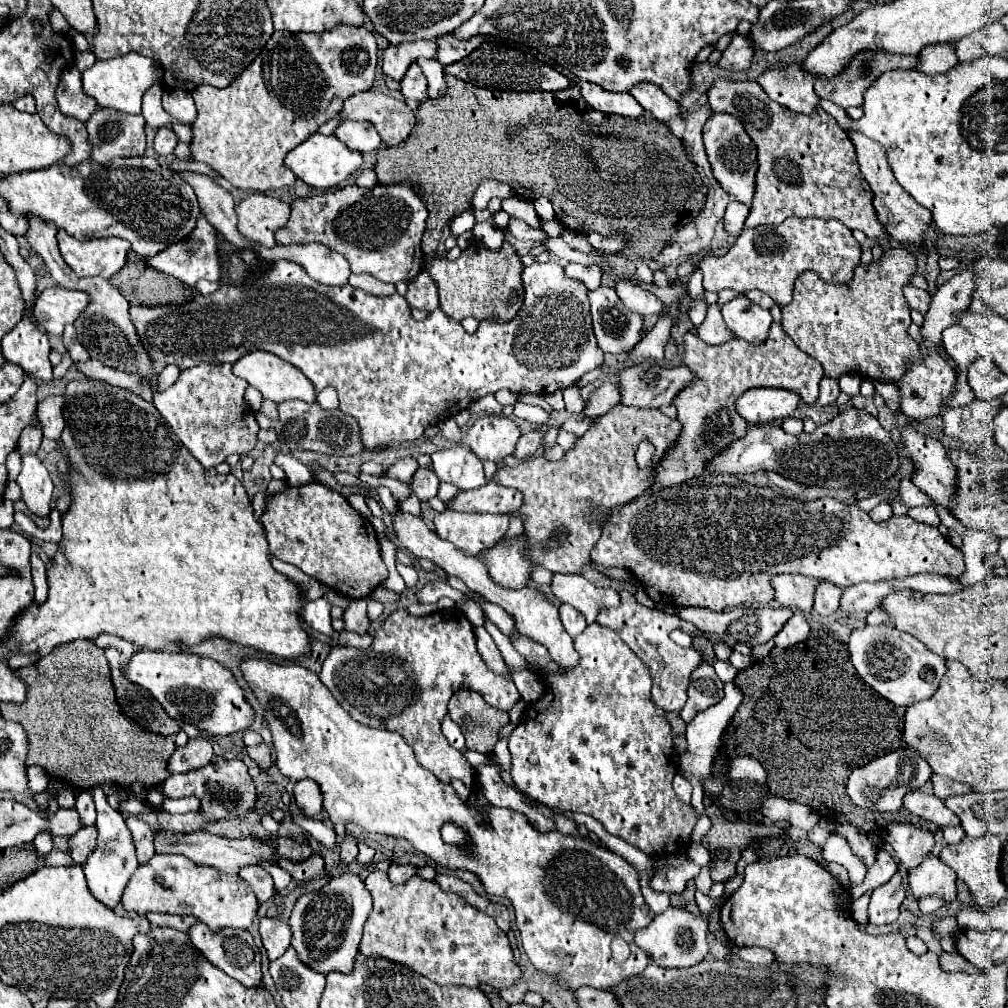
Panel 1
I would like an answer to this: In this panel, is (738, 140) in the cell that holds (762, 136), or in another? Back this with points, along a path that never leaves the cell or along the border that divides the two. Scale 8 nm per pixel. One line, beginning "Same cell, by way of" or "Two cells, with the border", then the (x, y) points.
Two cells, with the border (712, 113), (734, 115), (743, 124), (745, 131), (756, 145), (758, 151), (758, 171), (756, 174), (754, 199), (750, 208)

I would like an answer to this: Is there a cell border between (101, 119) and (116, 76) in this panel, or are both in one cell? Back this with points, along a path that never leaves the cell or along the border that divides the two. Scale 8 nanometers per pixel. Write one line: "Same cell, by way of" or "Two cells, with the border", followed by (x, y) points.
Two cells, with the border (98, 108), (109, 108), (117, 111), (122, 111), (125, 113), (130, 113), (133, 115), (141, 114)

